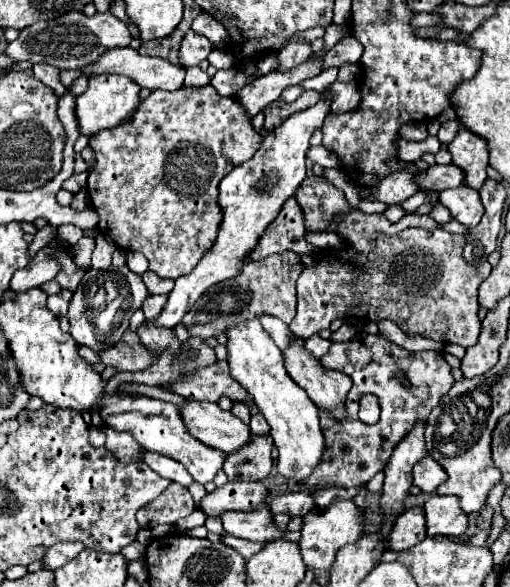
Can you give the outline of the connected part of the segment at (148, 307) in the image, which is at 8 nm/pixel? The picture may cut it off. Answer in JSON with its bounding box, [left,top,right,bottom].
[142,294,168,320]

